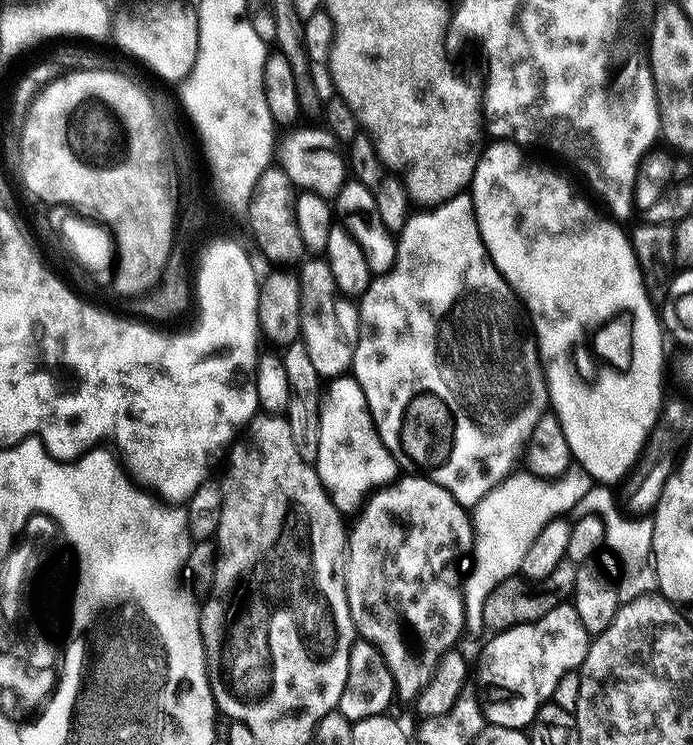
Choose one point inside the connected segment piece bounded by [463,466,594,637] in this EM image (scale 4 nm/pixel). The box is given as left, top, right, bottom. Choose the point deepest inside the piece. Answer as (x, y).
(505, 521)

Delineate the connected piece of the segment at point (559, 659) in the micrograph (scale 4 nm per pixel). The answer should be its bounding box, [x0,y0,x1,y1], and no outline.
[474,602,590,729]

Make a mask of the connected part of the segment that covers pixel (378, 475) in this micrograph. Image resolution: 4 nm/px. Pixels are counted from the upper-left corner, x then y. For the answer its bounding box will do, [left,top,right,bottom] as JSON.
[314,374,398,514]

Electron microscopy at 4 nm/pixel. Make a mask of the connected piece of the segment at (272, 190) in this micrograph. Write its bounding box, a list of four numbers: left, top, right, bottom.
[246,166,306,266]

